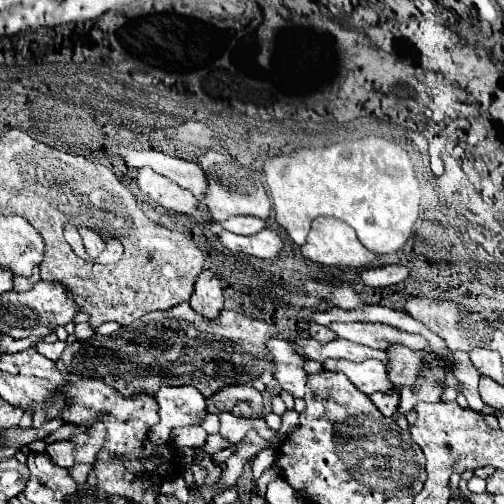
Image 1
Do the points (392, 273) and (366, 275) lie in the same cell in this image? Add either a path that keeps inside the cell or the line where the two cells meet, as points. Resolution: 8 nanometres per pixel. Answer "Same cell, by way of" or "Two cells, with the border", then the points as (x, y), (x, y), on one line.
Same cell, by way of (393, 277)

